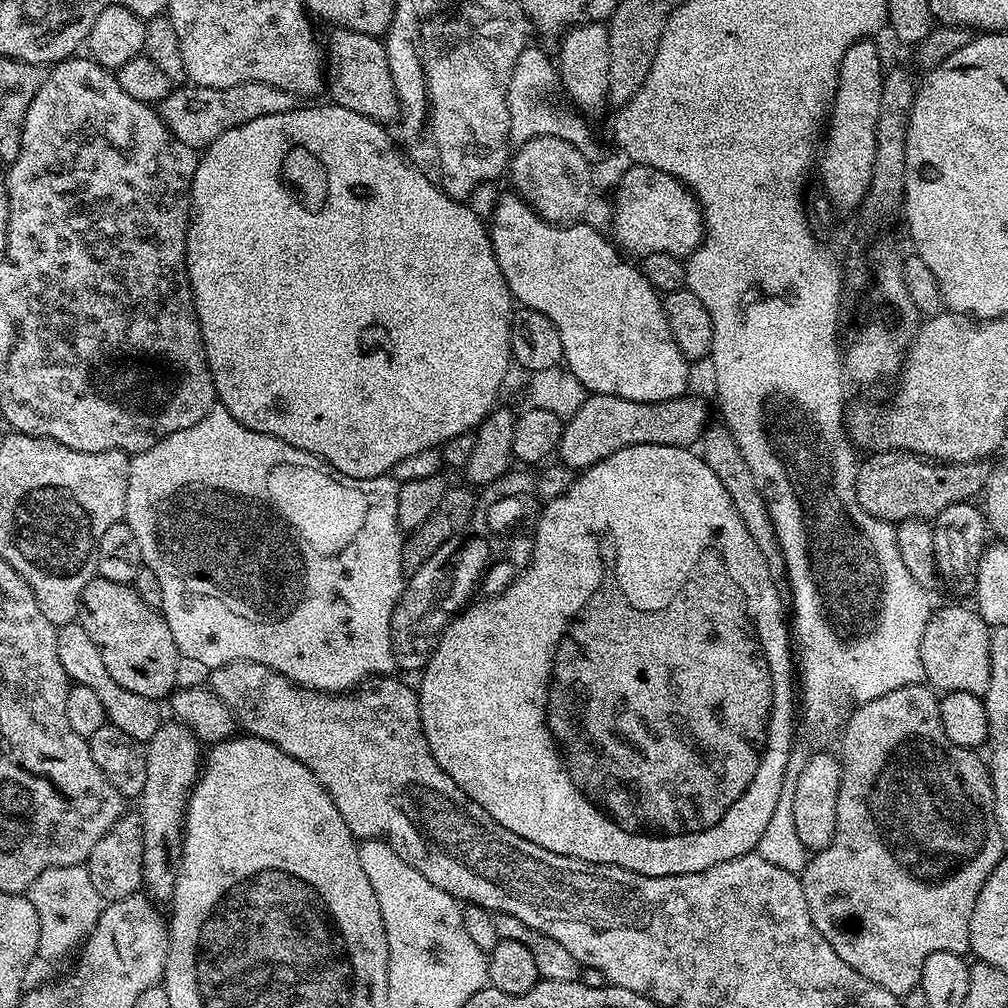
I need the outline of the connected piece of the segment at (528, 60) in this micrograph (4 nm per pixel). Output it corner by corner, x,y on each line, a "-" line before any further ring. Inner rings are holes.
529,46
518,54
518,62
514,62
514,70
510,74
510,86
508,87
508,109
510,110
510,134
509,141
519,146
530,142
534,138
562,138
570,142
582,153
583,156
595,158
600,152
600,144
596,136
591,132
583,115
566,112
560,105
552,104
544,100
544,96
552,95
556,88
561,87
557,65
540,48

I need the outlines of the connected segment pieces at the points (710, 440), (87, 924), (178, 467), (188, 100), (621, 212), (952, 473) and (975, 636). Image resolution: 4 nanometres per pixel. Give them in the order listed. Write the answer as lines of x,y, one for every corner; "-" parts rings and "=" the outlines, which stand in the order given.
712,422
705,428
698,441
699,455
714,470
718,482
722,482
722,490
730,494
730,502
734,502
734,510
738,510
738,518
750,530
750,538
754,538
754,546
766,558
766,566
770,570
770,578
776,587
784,590
788,588
788,578
784,575
784,559
778,542
778,534
774,534
774,522
768,513
766,502
762,498
750,468
746,466
746,458
742,458
742,450
738,450
738,442
734,442
732,432
723,423
=
84,864
58,866
38,874
26,895
34,910
38,910
39,955
48,960
56,960
59,956
66,955
71,948
79,949
92,933
106,903
98,890
94,890
94,882
90,882
90,874
=
214,406
202,422
186,426
186,430
178,430
178,434
170,434
162,438
162,442
150,446
150,450
137,452
131,457
124,520
130,530
134,530
138,546
142,546
146,567
154,570
162,585
159,611
170,626
170,634
176,636
176,647
183,655
195,658
197,662
206,662
210,670
235,660
249,660
281,672
301,688
343,694
373,678
387,676
397,667
391,646
391,618
406,583
406,574
402,570
404,536
398,526
399,489
400,484
391,475
359,480
335,472
314,454
298,450
270,434
250,430
225,408
=
242,82
238,86
229,88
198,88
195,86
176,86
165,100
161,100
158,105
160,117
164,119
164,125
186,146
203,150
209,144
213,144
226,130
234,126
242,126
246,122
254,122
254,118
266,118
266,114
282,114
289,112
291,108
297,107
298,97
290,94
286,90
278,90
278,86
270,86
266,82
=
632,164
621,174
616,184
616,201
612,204
612,232
615,243
629,257
662,254
687,258
704,241
704,215
700,212
700,203
693,196
692,189
687,188
678,178
662,170
654,170
654,166
=
872,452
859,461
856,470
858,502
866,514
879,520
931,521
946,506
954,506
979,497
984,491
989,465
984,460
973,464
945,464
915,456
912,452
=
960,604
937,607
926,622
926,634
922,634
920,657
924,667
924,680
933,689
945,692
965,692
983,697
990,686
990,626
979,611

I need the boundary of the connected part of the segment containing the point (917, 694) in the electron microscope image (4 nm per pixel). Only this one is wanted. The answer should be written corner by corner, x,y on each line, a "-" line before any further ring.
927,683
907,684
898,690
890,690
890,694
882,694
882,698
874,698
870,702
851,709
852,717
844,724
844,741
838,747
840,757
840,789
838,790
838,814
834,826
834,838
830,846
815,853
809,859
803,872
799,873
802,882
802,894
806,894
806,906
810,906
810,918
834,946
834,954
850,966
850,970
858,970
862,978
882,986
882,990
890,990
890,994
903,997
906,990
917,987
922,974
922,962
930,958
935,952
969,951
970,942
970,914
974,914
974,902
978,902
978,894
990,878
990,870
998,866
1000,860
1005,859
1006,845
1002,842
1002,834
998,830
998,822
992,805
992,778
987,763
979,760
977,753
970,748
954,746
950,738
946,738
946,730
942,730
940,717
940,701
937,693

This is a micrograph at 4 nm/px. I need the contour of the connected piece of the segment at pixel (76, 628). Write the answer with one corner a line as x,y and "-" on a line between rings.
79,622
59,625
56,629
56,637
58,638
58,662
62,662
62,670
66,670
72,684
90,686
90,690
98,694
102,706
106,706
108,723
118,726
118,730
123,730
126,734
130,734
130,738
141,742
154,738
162,723
161,705
142,694
130,694
130,690
118,686
118,682
110,678
110,670
106,670
106,666
102,663
102,654
98,646
94,646
94,638
86,634
86,630

